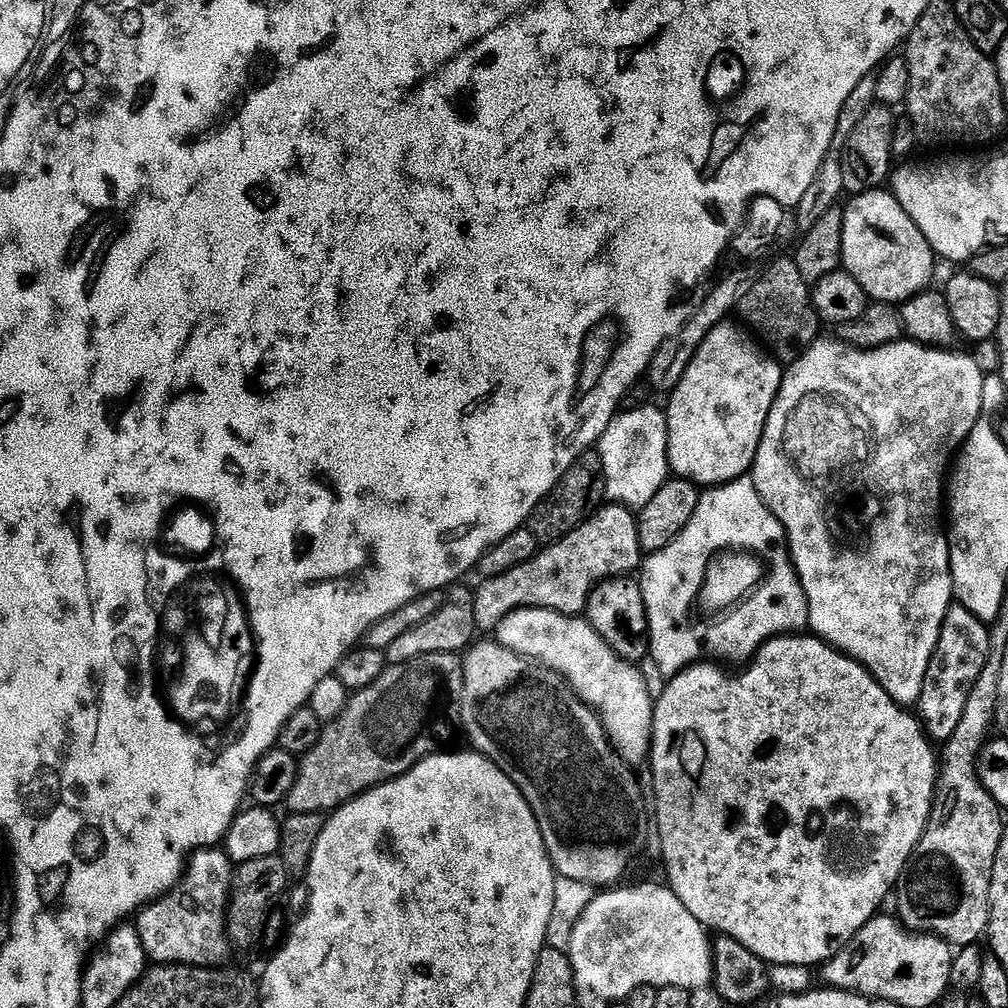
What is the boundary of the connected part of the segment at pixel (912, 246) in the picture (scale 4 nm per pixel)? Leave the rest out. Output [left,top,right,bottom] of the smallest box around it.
[840,190,938,305]

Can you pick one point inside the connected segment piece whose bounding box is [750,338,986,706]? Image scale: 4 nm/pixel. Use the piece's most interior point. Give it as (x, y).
(864, 575)

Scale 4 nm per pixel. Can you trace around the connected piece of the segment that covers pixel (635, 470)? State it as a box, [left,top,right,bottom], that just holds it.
[598,406,670,510]

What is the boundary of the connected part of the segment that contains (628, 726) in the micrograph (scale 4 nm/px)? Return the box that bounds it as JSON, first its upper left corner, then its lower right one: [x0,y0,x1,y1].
[527,616,652,760]

